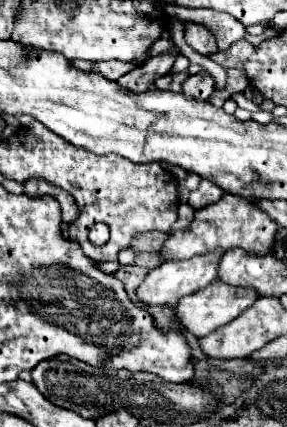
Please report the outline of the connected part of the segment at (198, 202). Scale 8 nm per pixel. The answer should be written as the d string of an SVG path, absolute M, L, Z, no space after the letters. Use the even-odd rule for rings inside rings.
M204 181L204 183L200 183L200 187L198 187L196 191L190 193L188 205L190 205L194 211L198 211L198 209L202 209L202 207L206 207L206 205L210 205L210 203L216 203L222 195L224 195L224 191L222 191L218 185Z

